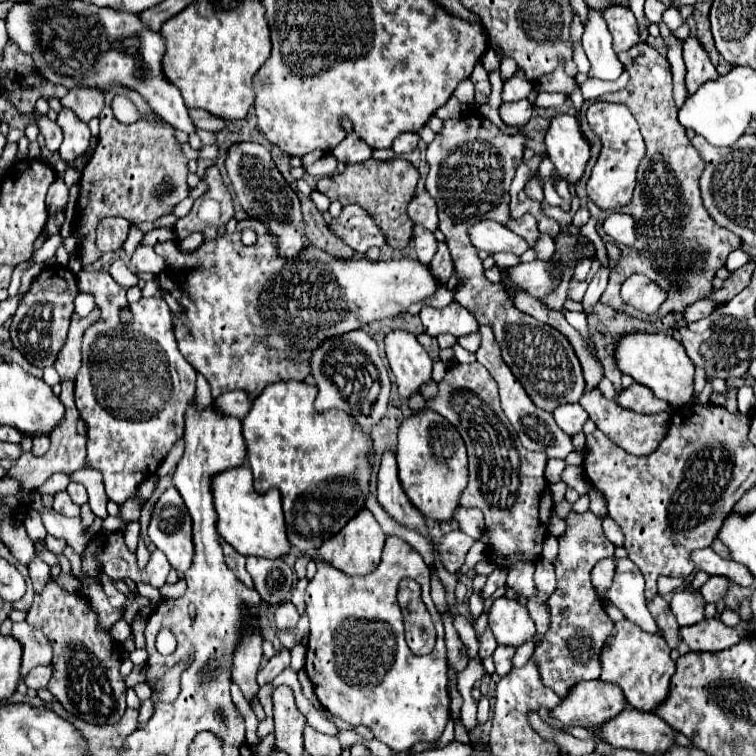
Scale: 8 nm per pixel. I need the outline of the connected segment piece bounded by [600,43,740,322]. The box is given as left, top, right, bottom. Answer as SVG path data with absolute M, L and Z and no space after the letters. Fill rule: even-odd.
M638 43L632 49L620 53L620 61L624 63L624 69L630 71L630 83L624 91L604 95L602 99L624 103L630 109L640 125L648 153L638 169L638 183L632 203L620 209L622 213L630 213L636 217L638 243L618 245L622 249L622 259L610 271L610 281L600 301L604 301L604 305L612 305L612 309L622 309L622 313L628 313L630 317L655 322L668 313L683 313L688 305L706 298L712 291L712 277L716 269L724 265L730 251L740 247L740 237L716 225L716 221L706 213L702 205L698 177L704 171L704 161L692 147L684 127L676 119L678 109L672 95L672 71L668 59L662 57L648 43ZM670 257L672 265L668 267ZM634 273L649 275L652 281L662 287L668 287L678 280L681 286L679 295L669 296L656 315L638 313L635 309L626 307L620 299L622 283Z

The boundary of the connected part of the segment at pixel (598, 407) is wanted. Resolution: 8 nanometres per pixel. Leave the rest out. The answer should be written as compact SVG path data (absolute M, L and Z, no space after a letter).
M592 389L592 393L584 393L580 397L580 405L586 409L586 413L590 415L590 419L596 423L596 427L606 433L616 445L620 445L624 451L632 453L632 455L648 455L652 453L660 439L664 437L666 429L668 429L668 413L658 413L658 415L638 415L632 413L630 409L622 409L616 401L608 401L600 389Z

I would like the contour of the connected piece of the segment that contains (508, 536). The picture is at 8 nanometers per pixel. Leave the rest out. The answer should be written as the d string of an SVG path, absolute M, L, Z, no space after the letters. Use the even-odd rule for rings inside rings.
M454 361L438 385L438 395L428 399L426 407L456 425L466 443L470 475L468 485L460 495L460 505L476 507L484 513L488 541L486 559L502 569L510 569L518 561L536 563L554 511L550 485L544 475L548 457L520 445L516 433L512 433L512 425L508 425L508 419L500 409L496 381L492 381L488 369L478 361L470 365ZM508 433L514 439L514 447L508 447Z

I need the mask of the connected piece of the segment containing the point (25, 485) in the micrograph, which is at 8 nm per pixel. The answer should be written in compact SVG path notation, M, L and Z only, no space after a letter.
M68 379L68 381L62 381L60 385L62 385L60 403L64 405L66 413L64 413L64 421L50 433L52 447L50 447L48 453L42 455L42 457L36 457L32 451L26 451L26 453L16 461L16 465L10 467L10 469L6 471L6 475L4 475L4 477L16 477L16 481L22 483L22 485L20 485L20 487L22 487L20 493L32 493L32 491L36 491L36 487L40 487L50 475L54 475L54 473L58 473L58 471L70 475L70 473L74 473L74 471L78 471L78 469L84 467L86 437L84 437L84 435L78 435L78 431L76 431L76 423L78 423L80 415L78 415L78 409L76 409L76 405L74 405L74 381Z

